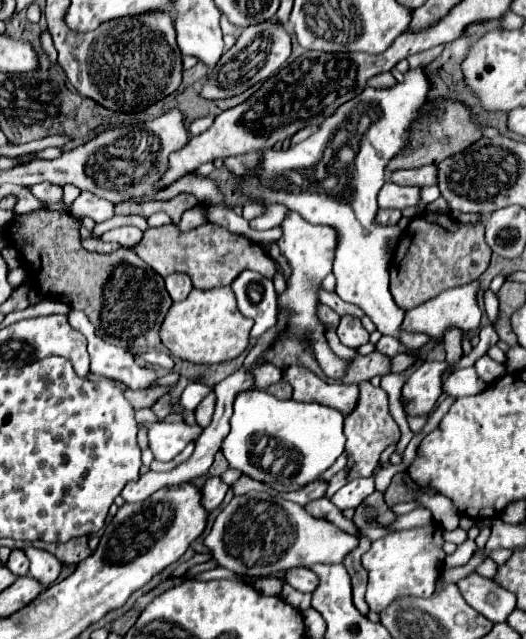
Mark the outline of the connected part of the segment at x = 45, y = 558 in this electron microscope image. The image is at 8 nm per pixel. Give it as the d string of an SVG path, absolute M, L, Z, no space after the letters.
M25 548L25 552L27 552L27 558L31 562L29 574L35 580L39 580L43 586L51 586L61 572L61 562L51 552L45 552L45 550Z

